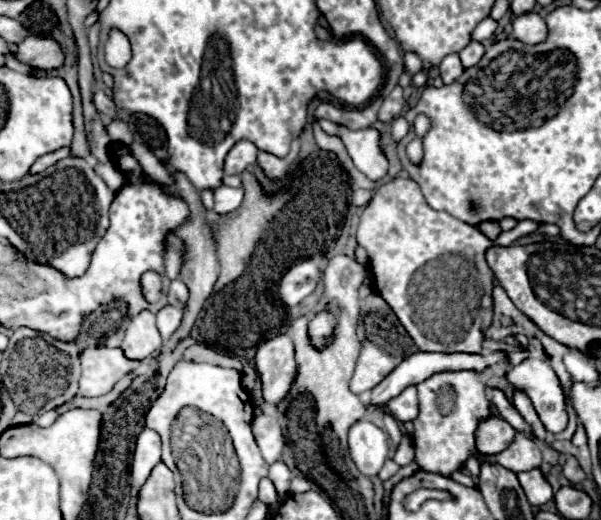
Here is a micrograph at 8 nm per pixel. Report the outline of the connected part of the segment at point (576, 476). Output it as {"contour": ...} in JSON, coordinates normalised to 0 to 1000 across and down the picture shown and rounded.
{"contour":[[[943,877],[940,892],[937,892],[937,912],[950,931],[967,931],[973,923],[973,912],[970,912],[957,877]]]}

